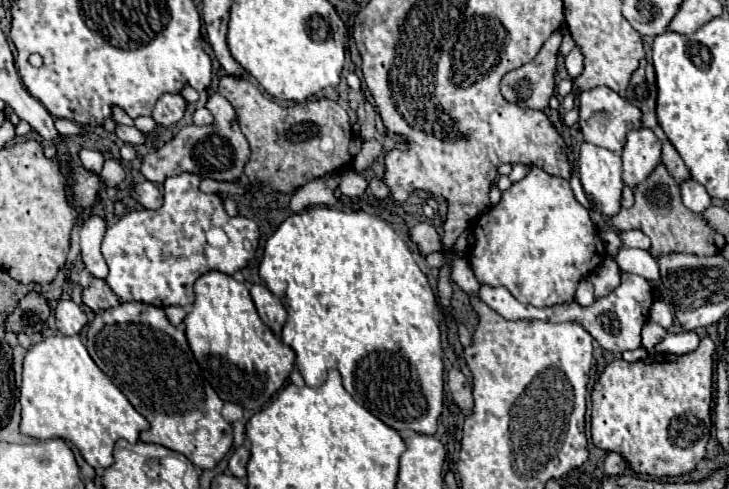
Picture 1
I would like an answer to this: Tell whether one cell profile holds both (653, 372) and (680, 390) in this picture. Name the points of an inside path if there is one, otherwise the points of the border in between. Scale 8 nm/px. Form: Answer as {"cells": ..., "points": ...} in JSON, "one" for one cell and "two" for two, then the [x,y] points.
{"cells":"one","points":[[667,375]]}

